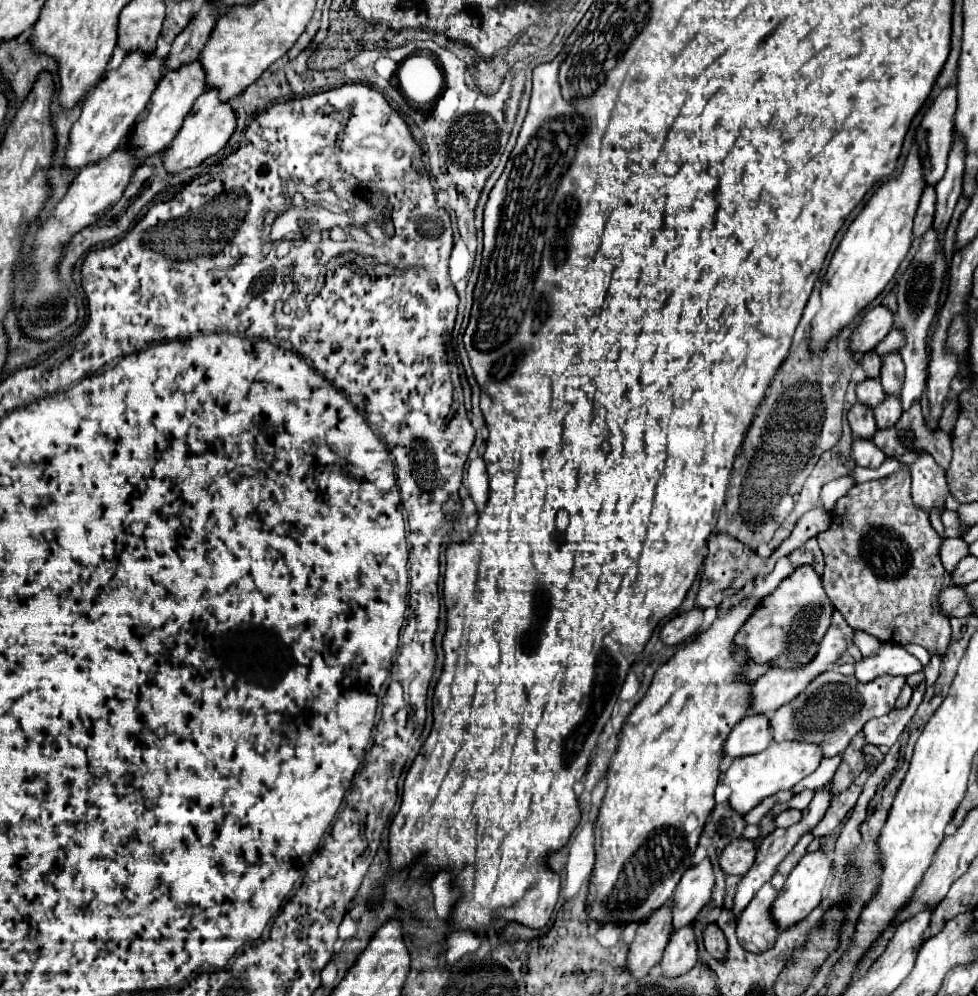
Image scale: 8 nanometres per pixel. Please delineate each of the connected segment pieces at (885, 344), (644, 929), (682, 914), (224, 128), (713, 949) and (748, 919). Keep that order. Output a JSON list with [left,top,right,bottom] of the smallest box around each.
[[876,330,904,356],[626,906,672,978],[672,858,714,930],[164,90,236,174],[704,924,728,958],[736,884,778,954]]

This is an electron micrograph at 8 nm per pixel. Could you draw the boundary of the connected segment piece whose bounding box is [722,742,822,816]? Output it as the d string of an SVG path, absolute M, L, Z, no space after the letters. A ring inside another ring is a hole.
M772 742L760 754L736 758L730 764L730 768L724 772L724 780L722 780L732 790L728 798L728 806L736 814L746 816L754 806L774 796L776 792L792 790L794 784L798 784L802 778L806 778L818 768L820 760L822 760L822 748L808 742Z

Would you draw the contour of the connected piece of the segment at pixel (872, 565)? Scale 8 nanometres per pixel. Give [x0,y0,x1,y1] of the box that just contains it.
[818,466,950,658]

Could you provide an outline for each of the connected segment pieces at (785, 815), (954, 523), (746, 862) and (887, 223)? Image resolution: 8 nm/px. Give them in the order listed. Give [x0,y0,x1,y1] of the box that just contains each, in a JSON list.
[[776,810,802,828],[942,510,960,538],[720,838,758,876],[810,140,926,352]]

